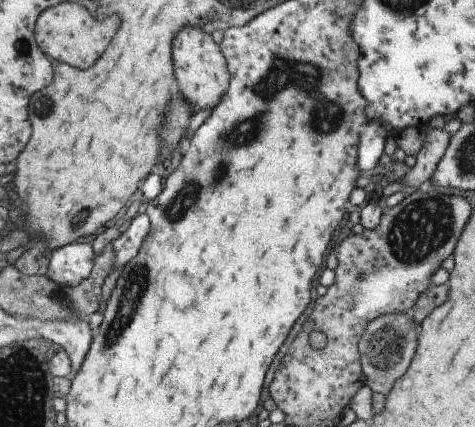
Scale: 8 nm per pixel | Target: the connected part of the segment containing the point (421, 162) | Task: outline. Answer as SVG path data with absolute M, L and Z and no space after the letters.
M434 129L425 135L425 141L420 152L415 156L417 159L416 165L411 168L410 172L406 174L399 182L404 181L407 186L419 188L422 184L430 184L431 176L434 174L436 167L444 156L446 149L451 141L451 134L445 129Z

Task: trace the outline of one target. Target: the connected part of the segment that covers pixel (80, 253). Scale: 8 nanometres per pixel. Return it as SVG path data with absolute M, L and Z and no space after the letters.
M71 242L50 257L47 277L58 284L75 287L86 280L95 263L90 242Z

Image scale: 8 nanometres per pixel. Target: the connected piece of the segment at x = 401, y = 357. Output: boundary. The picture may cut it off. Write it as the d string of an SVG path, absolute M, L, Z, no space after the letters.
M412 312L386 313L384 316L376 317L376 320L371 320L365 326L364 336L360 337L359 353L365 374L364 384L374 393L386 394L394 386L394 382L408 370L408 364L416 350L418 332L420 328Z

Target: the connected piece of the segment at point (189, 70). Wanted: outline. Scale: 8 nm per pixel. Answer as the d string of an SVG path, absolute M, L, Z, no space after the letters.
M184 28L174 38L172 56L174 56L174 64L178 68L174 72L176 72L176 80L178 80L180 95L183 99L189 103L189 106L196 113L203 108L213 109L222 100L231 79L227 60L224 58L220 47L202 30Z

